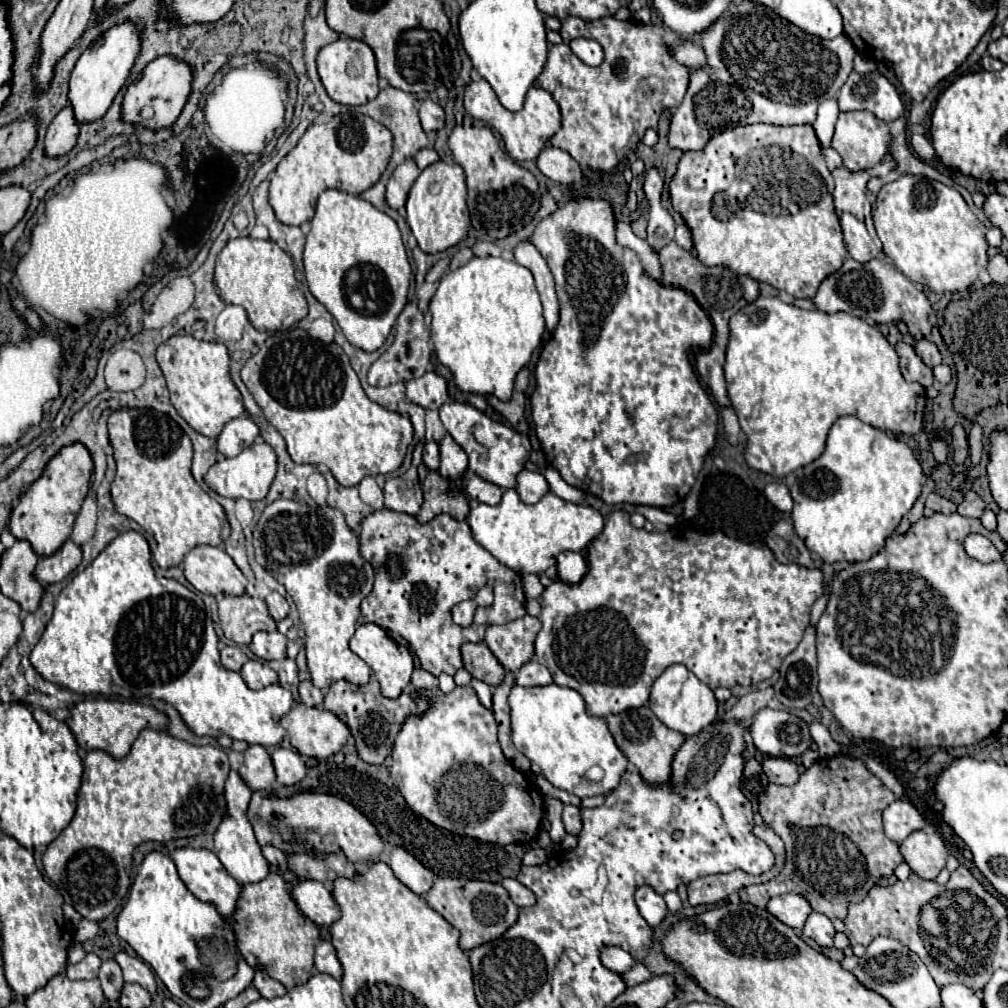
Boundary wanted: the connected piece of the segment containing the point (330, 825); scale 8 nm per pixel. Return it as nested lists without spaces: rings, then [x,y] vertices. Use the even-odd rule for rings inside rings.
[[[253,792],[247,809],[247,819],[251,821],[255,839],[261,847],[275,845],[279,849],[285,849],[285,853],[309,851],[309,847],[315,847],[323,857],[325,853],[343,849],[353,863],[361,865],[379,857],[381,851],[385,849],[385,843],[383,839],[379,839],[375,825],[351,803],[335,795],[299,793],[289,799],[279,799],[279,797],[261,797],[260,792]],[[277,815],[281,815],[281,821],[277,819]]]

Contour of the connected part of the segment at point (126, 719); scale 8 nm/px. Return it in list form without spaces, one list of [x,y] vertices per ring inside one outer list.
[[[85,699],[71,709],[71,717],[65,723],[73,731],[83,751],[101,749],[109,753],[113,759],[123,759],[129,753],[141,729],[149,727],[155,731],[165,731],[169,725],[169,717],[151,705],[121,703],[121,701],[111,701],[111,699]]]

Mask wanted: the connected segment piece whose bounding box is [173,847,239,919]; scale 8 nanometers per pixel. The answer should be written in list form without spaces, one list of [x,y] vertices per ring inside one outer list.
[[[181,847],[173,853],[173,861],[177,865],[179,877],[187,885],[187,889],[201,901],[215,905],[215,909],[227,919],[233,915],[237,899],[239,899],[239,883],[225,871],[225,867],[219,863],[217,855],[203,847]]]

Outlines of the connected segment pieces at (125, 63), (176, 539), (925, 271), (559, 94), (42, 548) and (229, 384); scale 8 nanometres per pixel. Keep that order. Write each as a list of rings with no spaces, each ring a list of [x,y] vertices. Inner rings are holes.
[[[131,19],[113,25],[85,49],[69,79],[69,103],[73,105],[75,119],[79,123],[95,121],[107,113],[111,101],[123,87],[135,59],[139,57],[139,51],[141,51],[141,29]]]
[[[119,409],[109,417],[109,439],[117,461],[117,475],[111,483],[111,497],[117,513],[137,521],[152,537],[157,549],[150,549],[161,569],[175,567],[197,545],[221,545],[229,537],[229,523],[223,507],[211,499],[191,475],[193,447],[189,435],[169,417],[153,409]]]
[[[901,175],[895,181],[881,187],[873,209],[873,221],[877,235],[883,243],[883,251],[889,255],[893,265],[913,283],[923,285],[935,293],[965,291],[977,275],[987,267],[989,245],[985,241],[983,223],[973,215],[965,199],[957,189],[951,189],[939,181],[927,181],[921,175]]]
[[[567,17],[563,21],[561,27],[563,43],[551,45],[547,65],[543,73],[537,77],[535,85],[549,91],[561,107],[563,125],[561,131],[551,139],[551,145],[567,151],[583,167],[583,171],[603,171],[603,173],[613,171],[619,161],[627,159],[627,155],[635,151],[637,143],[643,139],[643,133],[649,127],[657,127],[661,111],[673,109],[683,101],[691,69],[675,61],[673,45],[665,43],[663,33],[665,33],[663,27],[609,27],[609,17],[597,21]],[[577,37],[589,37],[595,39],[599,45],[603,45],[605,61],[599,67],[587,67],[569,49],[569,43]]]
[[[81,443],[63,447],[45,467],[43,475],[27,489],[17,507],[11,511],[9,531],[13,537],[29,541],[33,551],[41,557],[53,555],[69,539],[75,517],[83,505],[89,491],[89,477],[93,471],[93,461],[89,451]]]
[[[173,335],[157,347],[157,363],[167,379],[171,403],[197,433],[215,439],[227,421],[245,415],[241,393],[229,377],[229,355],[223,343],[197,341],[191,335]]]

